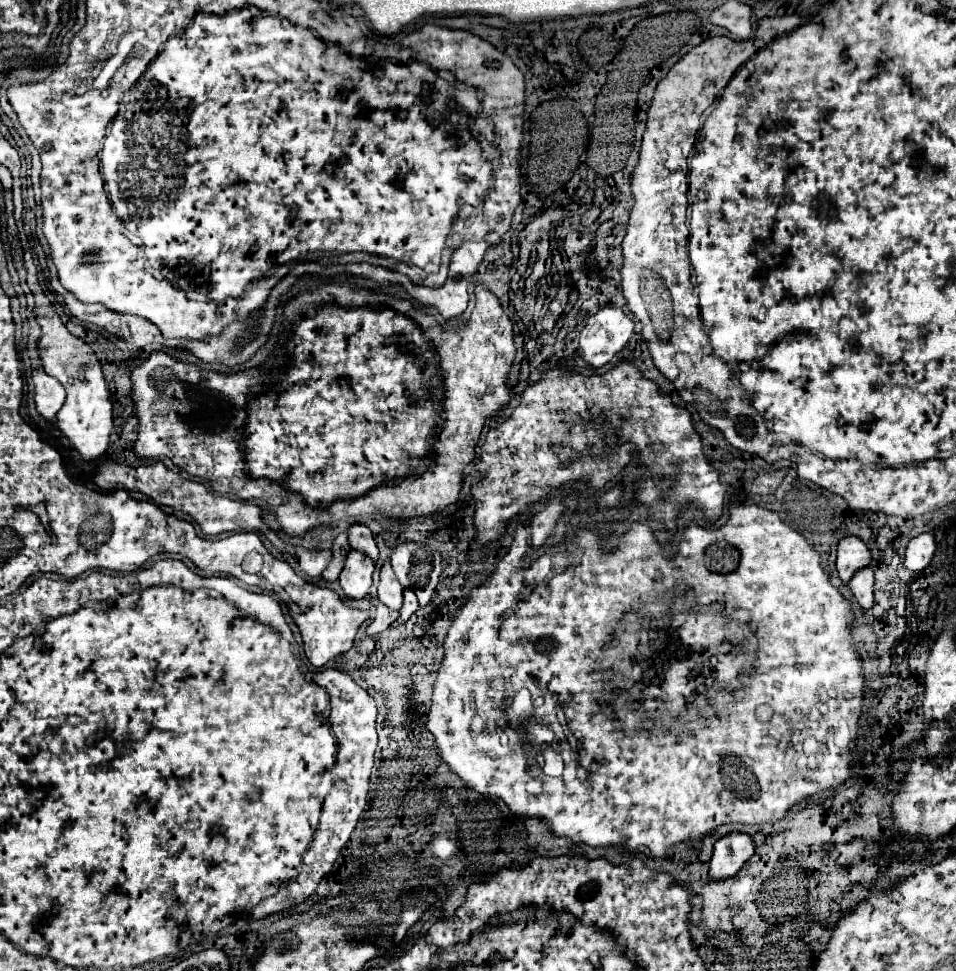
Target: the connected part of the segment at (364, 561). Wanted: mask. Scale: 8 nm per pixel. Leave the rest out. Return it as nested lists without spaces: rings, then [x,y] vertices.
[[[350,550],[346,564],[340,572],[340,588],[348,598],[364,598],[372,586],[372,572],[374,572],[374,562],[356,550]]]

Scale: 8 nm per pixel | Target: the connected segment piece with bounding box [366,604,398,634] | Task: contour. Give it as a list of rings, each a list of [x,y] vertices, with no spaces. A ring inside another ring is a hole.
[[[378,604],[376,606],[376,618],[370,622],[370,626],[366,628],[366,632],[368,634],[380,634],[380,632],[384,632],[396,620],[398,620],[398,612],[396,610],[390,610],[390,608]]]

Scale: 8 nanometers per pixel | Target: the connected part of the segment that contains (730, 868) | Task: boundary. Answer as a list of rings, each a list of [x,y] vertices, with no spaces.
[[[728,832],[714,844],[714,856],[710,860],[710,878],[730,878],[738,874],[744,862],[754,854],[754,842],[744,832]]]

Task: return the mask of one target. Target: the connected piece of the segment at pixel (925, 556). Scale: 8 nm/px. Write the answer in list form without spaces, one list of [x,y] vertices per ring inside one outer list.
[[[920,534],[920,536],[916,536],[908,542],[906,556],[904,556],[904,566],[910,572],[920,572],[930,564],[934,552],[936,552],[934,536],[932,534]]]

